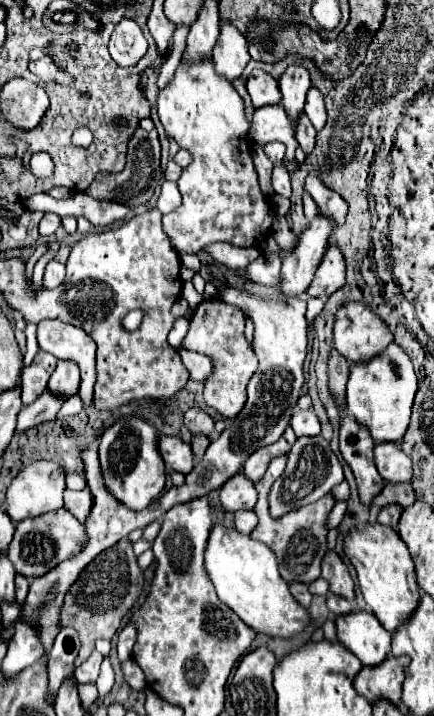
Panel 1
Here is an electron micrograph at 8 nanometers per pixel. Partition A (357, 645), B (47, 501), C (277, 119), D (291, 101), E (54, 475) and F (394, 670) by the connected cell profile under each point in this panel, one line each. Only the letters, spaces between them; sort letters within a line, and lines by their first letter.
A
B E
C
D
F

